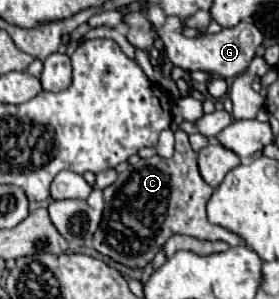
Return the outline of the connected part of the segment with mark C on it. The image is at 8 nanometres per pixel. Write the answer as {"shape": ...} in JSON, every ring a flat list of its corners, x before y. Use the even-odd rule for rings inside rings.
{"shape":[[176,130,176,152,172,160,162,160,160,156,140,160,136,168,128,166,128,170,118,174,116,182,104,190,106,206,100,228,94,234,94,248,120,264,144,268,174,232,240,246,242,238,238,234,208,222,206,204,212,192,214,188,208,186,198,172,196,152,188,142,188,134]]}

